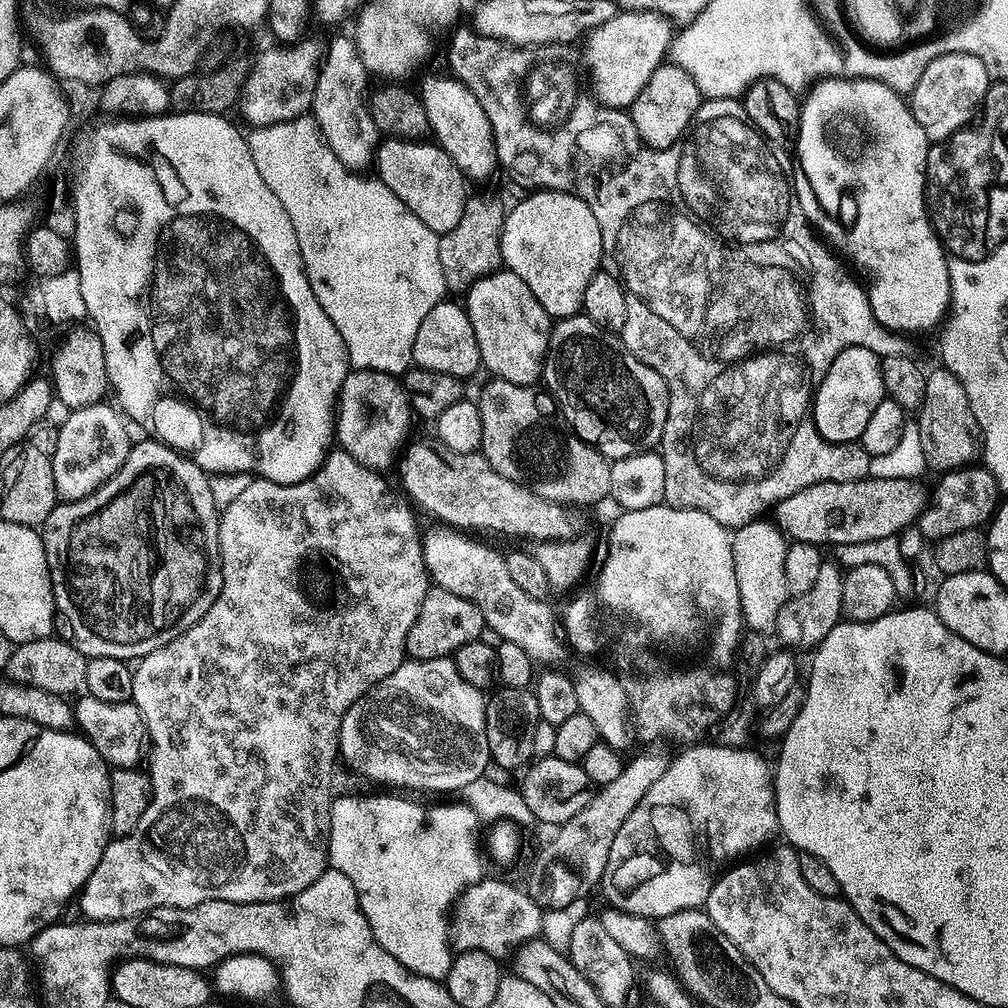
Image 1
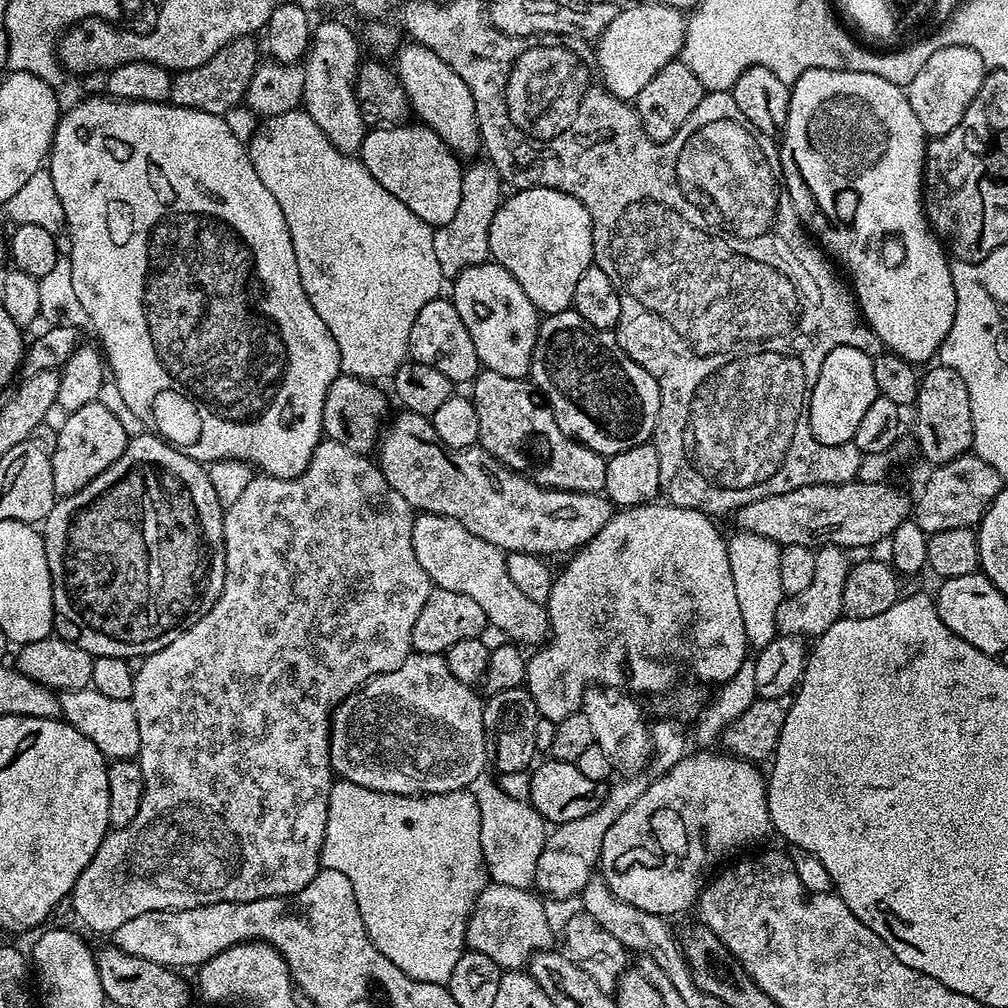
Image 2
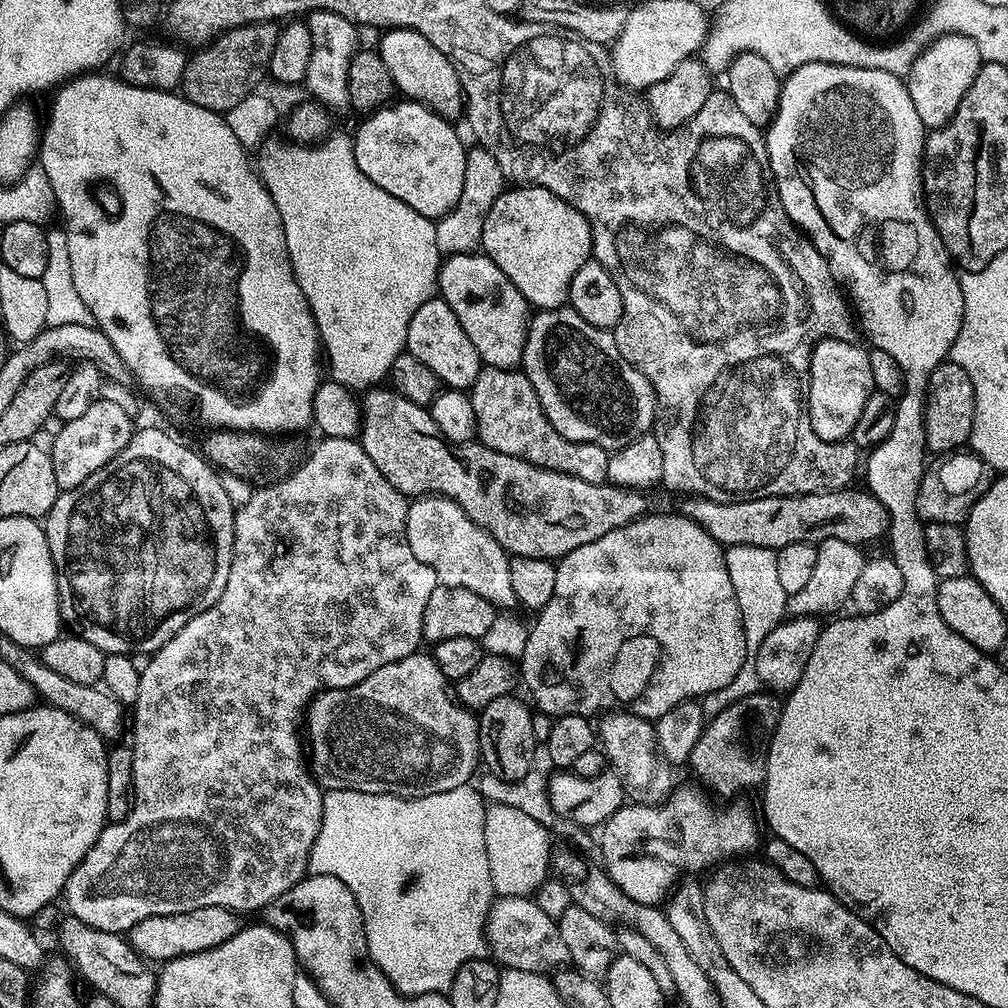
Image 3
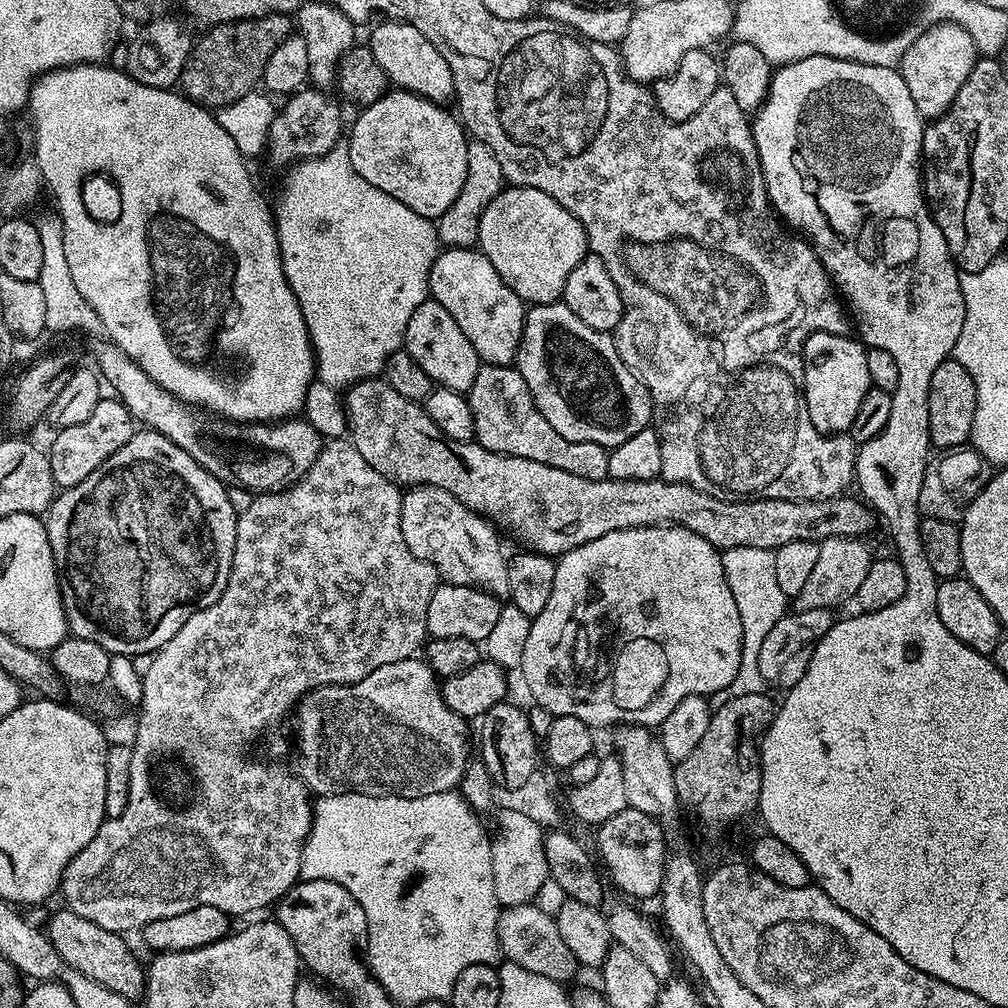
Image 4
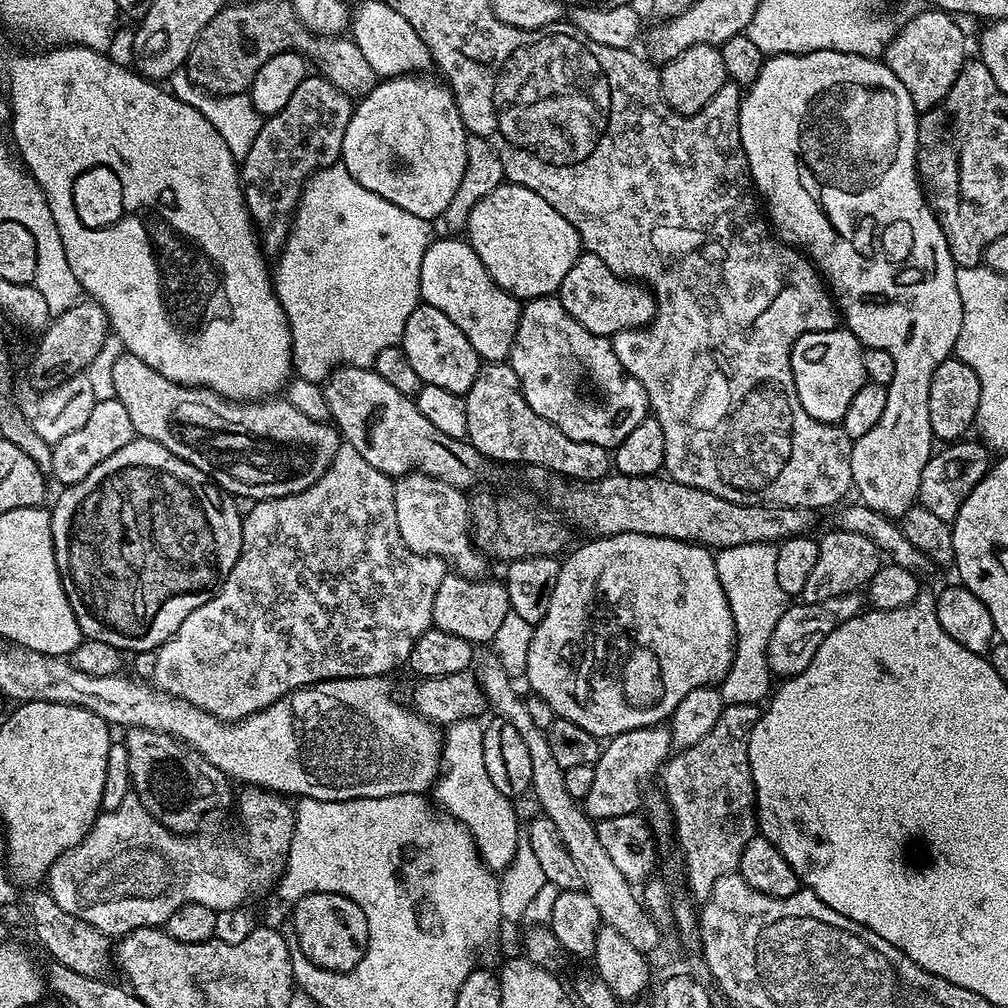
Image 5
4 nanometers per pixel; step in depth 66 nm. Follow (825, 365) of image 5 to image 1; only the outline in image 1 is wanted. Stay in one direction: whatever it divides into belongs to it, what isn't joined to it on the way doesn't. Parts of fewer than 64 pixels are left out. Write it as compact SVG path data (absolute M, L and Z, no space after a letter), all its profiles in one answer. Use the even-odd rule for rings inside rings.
M844 348L823 369L824 377L821 380L819 377L814 388L811 411L812 421L816 423L816 429L818 434L822 434L822 438L826 438L831 444L854 444L859 441L862 430L866 430L866 422L870 422L874 409L878 407L878 402L886 399L880 361L881 357L865 348Z

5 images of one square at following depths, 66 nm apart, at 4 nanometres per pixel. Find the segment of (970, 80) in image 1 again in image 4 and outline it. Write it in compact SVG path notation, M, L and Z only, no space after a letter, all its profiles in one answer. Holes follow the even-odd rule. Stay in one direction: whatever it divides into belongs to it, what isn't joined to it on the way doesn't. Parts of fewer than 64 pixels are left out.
M943 23L934 25L915 40L906 54L900 59L898 71L903 76L910 90L910 98L914 98L914 106L925 118L935 118L943 115L951 104L957 103L962 86L970 78L978 59L978 51L974 38L958 24Z

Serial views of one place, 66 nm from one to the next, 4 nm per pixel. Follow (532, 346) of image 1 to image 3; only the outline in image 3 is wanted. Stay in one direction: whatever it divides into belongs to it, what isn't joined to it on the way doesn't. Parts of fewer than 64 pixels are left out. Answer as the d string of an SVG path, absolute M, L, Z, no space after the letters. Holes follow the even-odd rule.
M467 252L448 256L441 263L438 292L443 300L458 314L462 330L466 330L474 350L489 368L516 368L524 359L528 337L530 305L528 299L498 270L489 256Z

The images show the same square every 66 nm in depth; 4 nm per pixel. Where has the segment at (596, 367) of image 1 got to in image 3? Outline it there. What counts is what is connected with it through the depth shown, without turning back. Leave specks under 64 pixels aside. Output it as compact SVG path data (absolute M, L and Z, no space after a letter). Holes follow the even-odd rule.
M571 306L540 310L529 319L522 371L530 378L530 386L534 386L550 426L562 438L615 450L634 442L634 438L649 435L653 427L657 406L652 383L622 358L609 329L590 326Z

